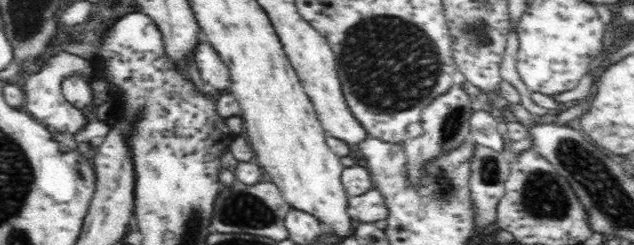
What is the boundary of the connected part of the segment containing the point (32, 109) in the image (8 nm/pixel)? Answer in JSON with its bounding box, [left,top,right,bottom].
[21,50,96,134]

